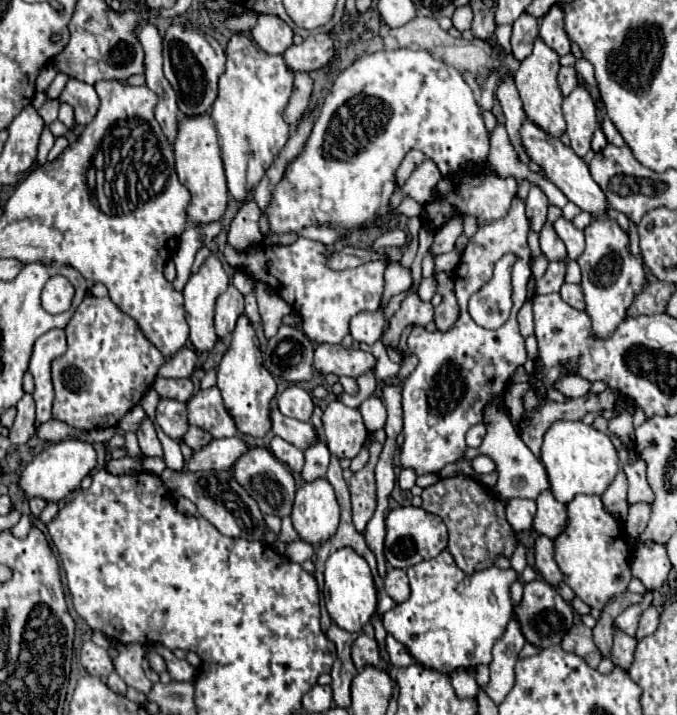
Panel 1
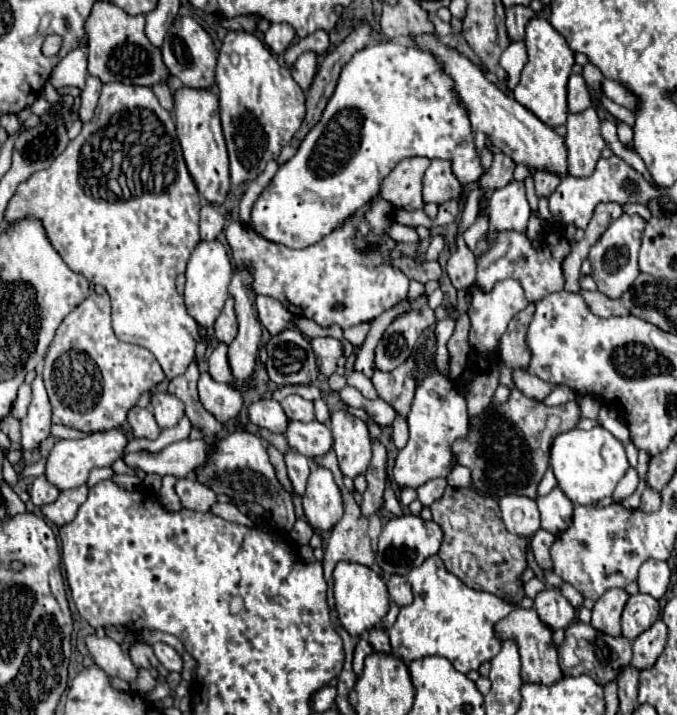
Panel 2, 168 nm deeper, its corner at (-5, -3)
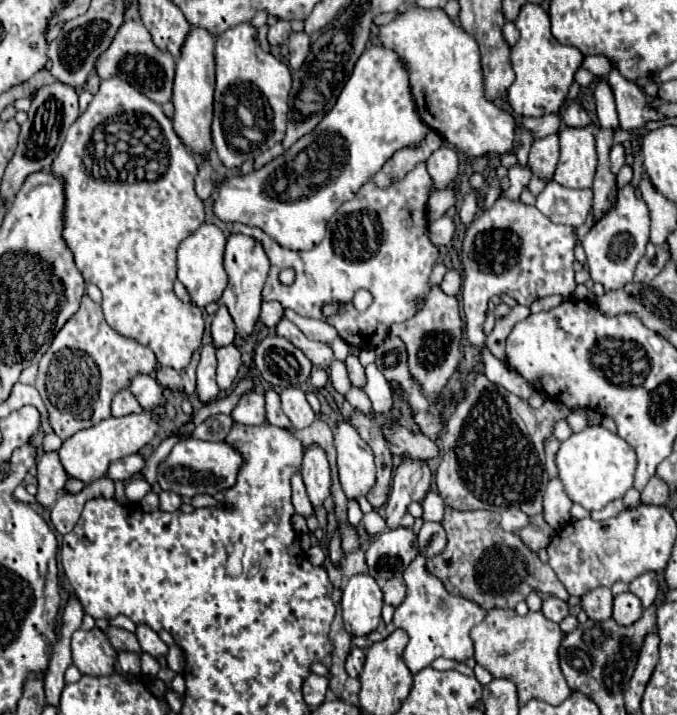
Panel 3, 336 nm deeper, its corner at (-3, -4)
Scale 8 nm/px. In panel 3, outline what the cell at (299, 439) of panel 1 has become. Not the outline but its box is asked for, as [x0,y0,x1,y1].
[232,392,266,426]

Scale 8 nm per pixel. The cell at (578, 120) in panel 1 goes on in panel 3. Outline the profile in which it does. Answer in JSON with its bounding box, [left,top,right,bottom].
[554,126,596,188]

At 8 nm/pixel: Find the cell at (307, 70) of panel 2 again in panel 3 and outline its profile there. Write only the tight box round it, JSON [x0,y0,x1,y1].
[288,32,310,70]

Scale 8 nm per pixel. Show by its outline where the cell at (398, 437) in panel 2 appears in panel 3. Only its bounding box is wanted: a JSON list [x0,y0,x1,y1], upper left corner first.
[364,364,392,414]

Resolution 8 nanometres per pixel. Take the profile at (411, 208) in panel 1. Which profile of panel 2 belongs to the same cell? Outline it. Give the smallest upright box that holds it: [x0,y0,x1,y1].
[380,157,428,211]

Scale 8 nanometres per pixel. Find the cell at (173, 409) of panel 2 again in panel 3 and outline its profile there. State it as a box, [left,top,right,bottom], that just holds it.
[130,376,166,412]

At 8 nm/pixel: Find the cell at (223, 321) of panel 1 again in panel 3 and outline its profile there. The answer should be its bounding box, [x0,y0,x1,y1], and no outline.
[212,302,236,348]

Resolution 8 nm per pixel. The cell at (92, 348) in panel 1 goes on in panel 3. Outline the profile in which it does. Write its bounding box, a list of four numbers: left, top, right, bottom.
[36,294,158,440]

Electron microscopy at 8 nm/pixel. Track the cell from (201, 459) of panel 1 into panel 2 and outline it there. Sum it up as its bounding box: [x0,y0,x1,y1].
[124,439,210,477]

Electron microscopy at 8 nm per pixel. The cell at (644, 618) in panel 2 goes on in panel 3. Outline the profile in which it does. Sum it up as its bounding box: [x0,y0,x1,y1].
[612,592,644,626]

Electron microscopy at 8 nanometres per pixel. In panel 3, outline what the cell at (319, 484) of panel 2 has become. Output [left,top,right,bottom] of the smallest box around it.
[300,446,332,508]

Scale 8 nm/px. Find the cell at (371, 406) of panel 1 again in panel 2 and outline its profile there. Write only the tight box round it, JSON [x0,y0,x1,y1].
[348,371,378,399]

